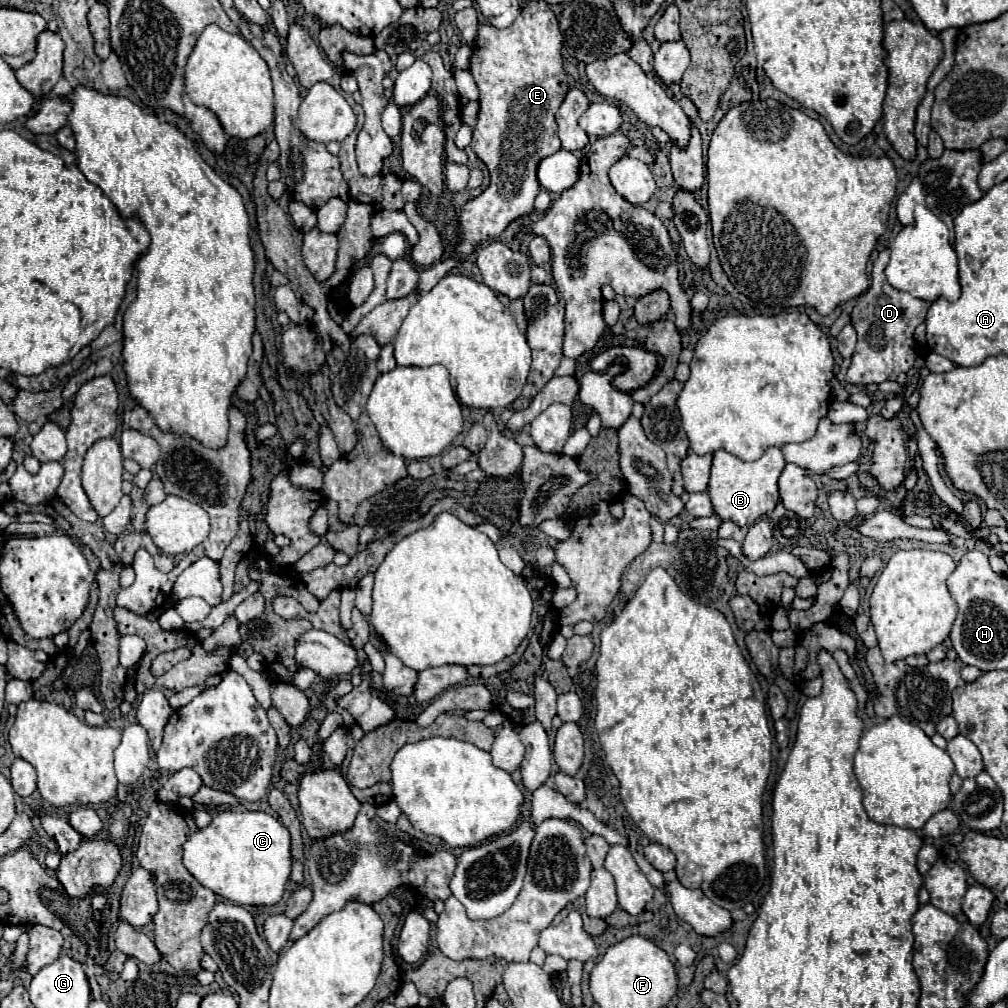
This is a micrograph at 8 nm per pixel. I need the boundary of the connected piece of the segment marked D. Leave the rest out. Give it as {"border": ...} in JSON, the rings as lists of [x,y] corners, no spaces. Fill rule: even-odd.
{"border":[[[883,249],[877,261],[873,263],[869,297],[859,297],[861,303],[857,305],[851,317],[851,323],[859,335],[859,341],[853,353],[853,361],[847,369],[847,381],[855,385],[869,385],[869,383],[879,385],[887,379],[897,379],[897,375],[907,373],[915,365],[915,359],[917,359],[913,331],[919,323],[925,321],[929,305],[927,301],[905,297],[901,291],[893,289],[887,283],[885,273],[883,273],[887,263],[889,263],[889,249]],[[873,341],[877,341],[877,345],[871,345]]]}

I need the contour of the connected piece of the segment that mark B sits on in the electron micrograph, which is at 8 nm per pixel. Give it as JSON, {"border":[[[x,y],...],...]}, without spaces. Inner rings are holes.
{"border":[[[769,447],[761,459],[747,463],[739,457],[731,455],[729,451],[715,451],[713,453],[713,467],[711,467],[711,481],[707,493],[711,495],[711,503],[715,513],[723,521],[733,521],[739,527],[747,527],[755,523],[759,517],[773,513],[775,505],[779,503],[779,475],[785,467],[785,457],[779,447]]]}

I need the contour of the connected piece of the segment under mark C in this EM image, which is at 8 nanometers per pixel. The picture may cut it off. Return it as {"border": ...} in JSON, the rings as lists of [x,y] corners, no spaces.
{"border":[[[223,811],[205,829],[189,835],[183,847],[185,869],[215,895],[237,905],[275,905],[291,873],[289,831],[263,811]]]}

